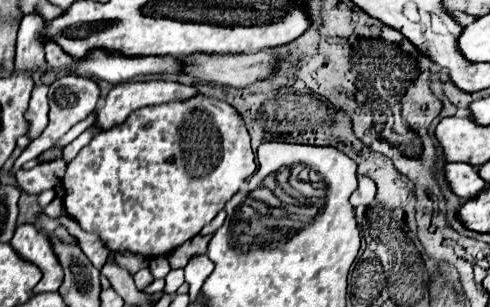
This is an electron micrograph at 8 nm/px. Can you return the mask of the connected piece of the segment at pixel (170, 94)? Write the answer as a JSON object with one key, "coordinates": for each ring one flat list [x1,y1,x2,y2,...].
{"coordinates":[[151,80,151,82,127,82,115,86,105,100,105,106,97,108,97,126,99,130,107,130,119,122,123,122,133,110,143,106,157,106,175,100,189,100,197,96,199,90,195,86,185,86,179,82]]}

